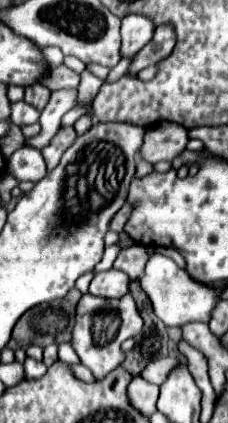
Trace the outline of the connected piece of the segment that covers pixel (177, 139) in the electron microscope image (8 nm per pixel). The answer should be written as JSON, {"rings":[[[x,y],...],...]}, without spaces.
{"rings":[[[162,121],[146,129],[144,143],[138,155],[152,165],[160,161],[172,161],[178,153],[186,149],[188,141],[190,141],[188,131],[182,125]]]}

